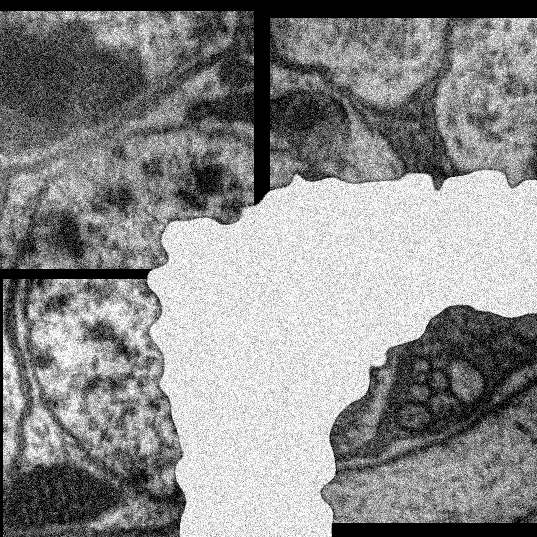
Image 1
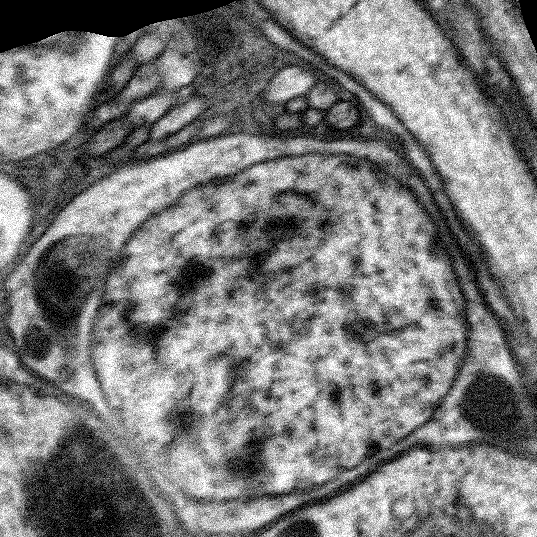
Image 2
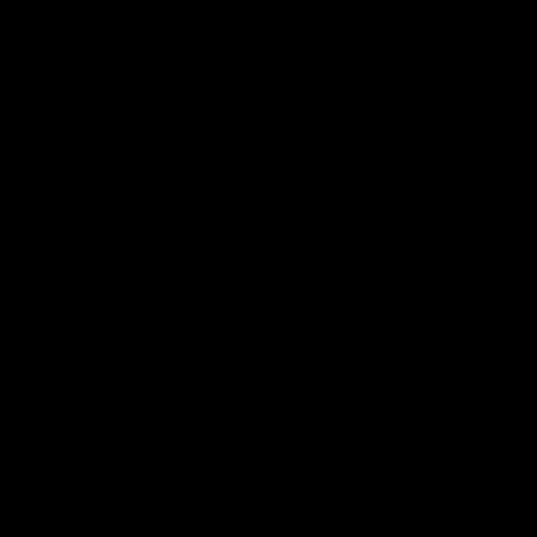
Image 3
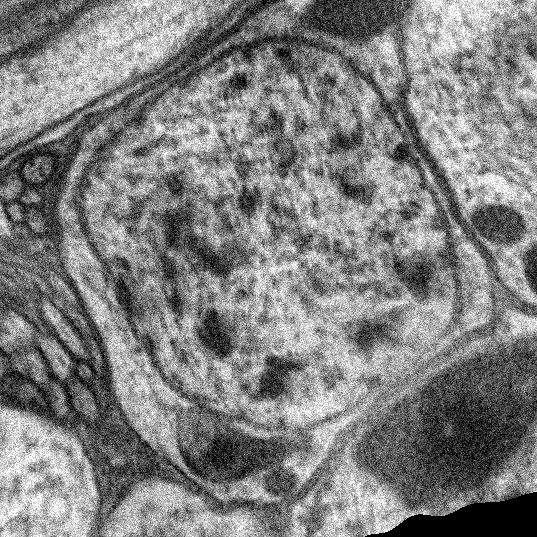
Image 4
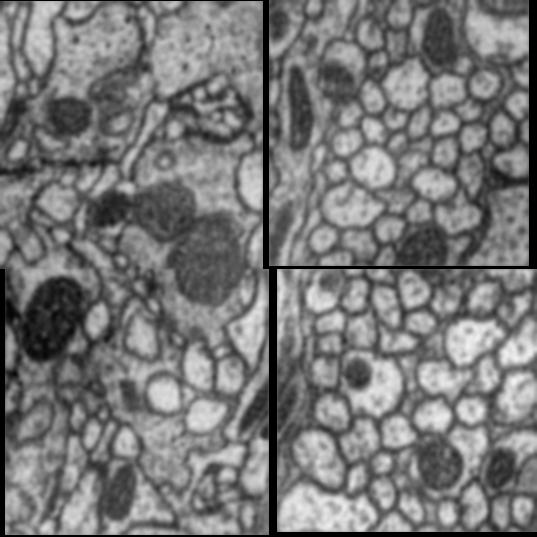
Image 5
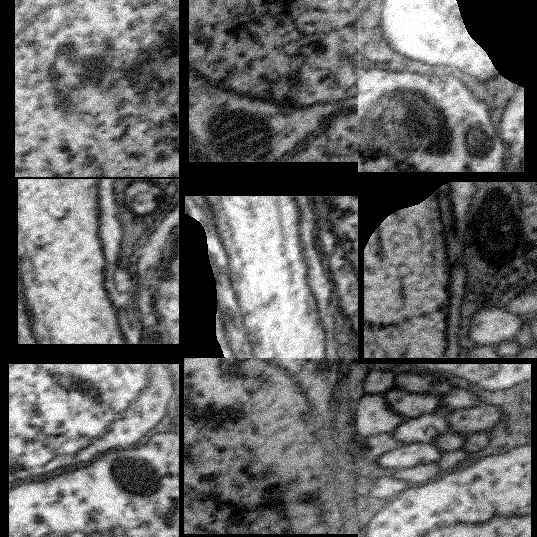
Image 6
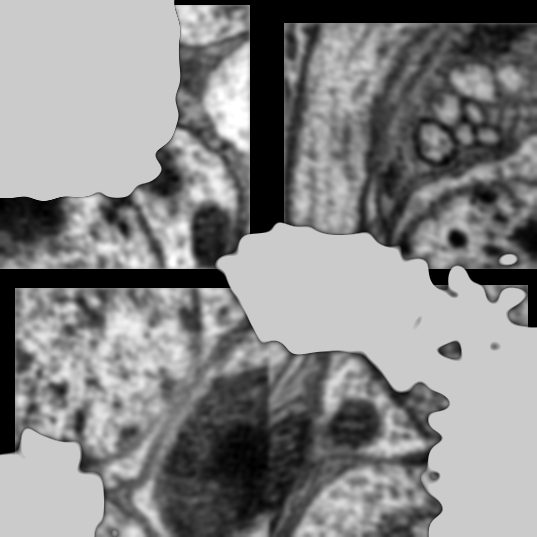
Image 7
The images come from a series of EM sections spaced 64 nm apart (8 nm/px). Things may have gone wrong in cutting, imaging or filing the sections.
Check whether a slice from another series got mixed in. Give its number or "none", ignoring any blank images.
5

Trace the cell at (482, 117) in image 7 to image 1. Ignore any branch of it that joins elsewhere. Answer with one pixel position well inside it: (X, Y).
(439, 384)

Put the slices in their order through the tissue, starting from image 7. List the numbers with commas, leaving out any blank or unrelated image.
7, 6, 2, 4, 1

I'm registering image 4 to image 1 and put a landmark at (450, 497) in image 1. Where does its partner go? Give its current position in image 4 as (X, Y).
(29, 93)

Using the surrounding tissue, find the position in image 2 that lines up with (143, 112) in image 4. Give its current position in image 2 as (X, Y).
(407, 191)

